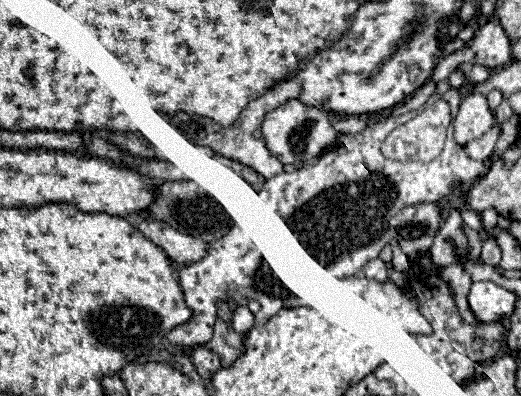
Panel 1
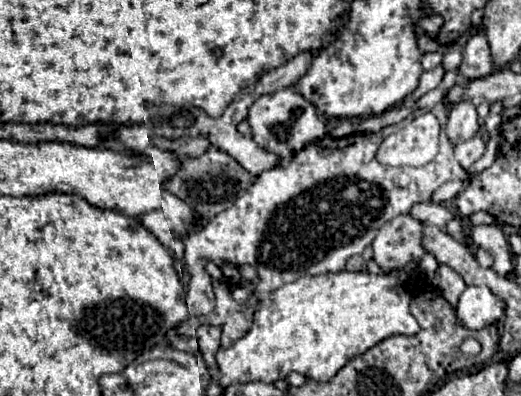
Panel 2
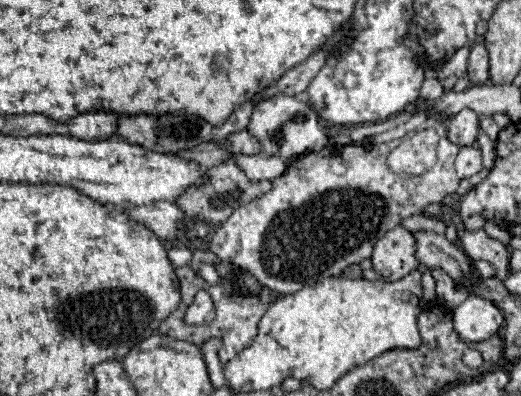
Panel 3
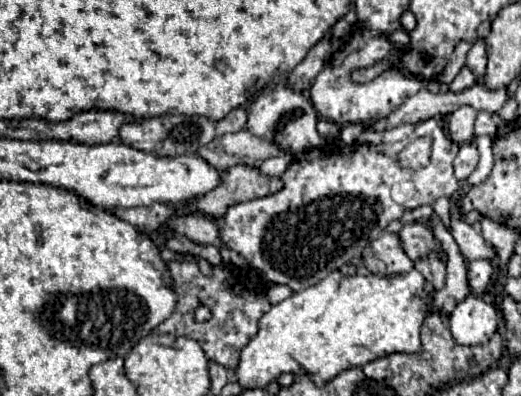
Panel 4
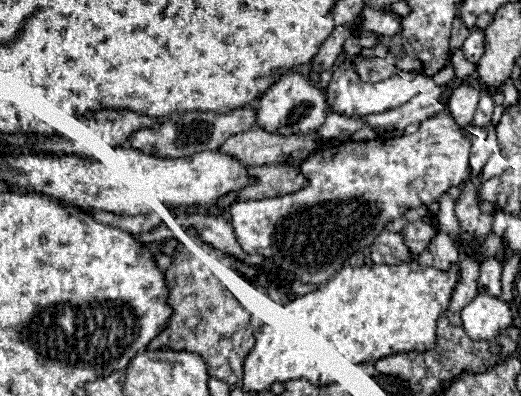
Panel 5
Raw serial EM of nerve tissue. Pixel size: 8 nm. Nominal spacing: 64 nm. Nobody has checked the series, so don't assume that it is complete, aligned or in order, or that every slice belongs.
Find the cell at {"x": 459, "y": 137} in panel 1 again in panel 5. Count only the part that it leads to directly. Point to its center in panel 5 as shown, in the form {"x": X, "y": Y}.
{"x": 462, "y": 106}

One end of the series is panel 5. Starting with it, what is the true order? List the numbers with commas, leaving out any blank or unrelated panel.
5, 4, 3, 2, 1

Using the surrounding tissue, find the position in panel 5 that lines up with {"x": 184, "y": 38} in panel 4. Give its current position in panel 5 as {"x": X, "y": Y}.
{"x": 195, "y": 36}

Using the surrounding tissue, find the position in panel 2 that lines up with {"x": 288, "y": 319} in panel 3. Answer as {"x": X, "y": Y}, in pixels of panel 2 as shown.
{"x": 286, "y": 309}

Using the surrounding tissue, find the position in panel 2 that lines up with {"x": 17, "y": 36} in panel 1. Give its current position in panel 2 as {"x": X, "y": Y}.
{"x": 24, "y": 29}

